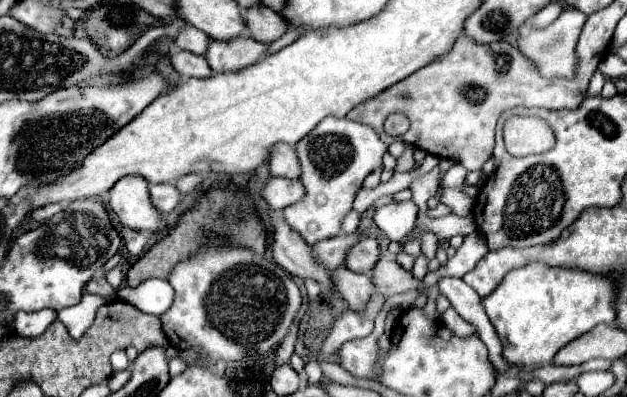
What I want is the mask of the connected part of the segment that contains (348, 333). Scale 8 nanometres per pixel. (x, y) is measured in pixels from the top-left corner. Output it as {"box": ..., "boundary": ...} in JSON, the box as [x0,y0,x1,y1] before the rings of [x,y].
{"box":[320,295,384,357],"boundary":[[[378,295],[368,303],[366,313],[356,313],[352,309],[344,311],[334,321],[334,327],[332,327],[330,335],[326,337],[326,341],[324,341],[324,345],[320,349],[320,355],[330,357],[334,353],[338,353],[342,343],[346,343],[350,339],[360,339],[360,337],[370,335],[372,329],[374,329],[374,317],[380,313],[382,305],[384,305],[384,297]]]}

